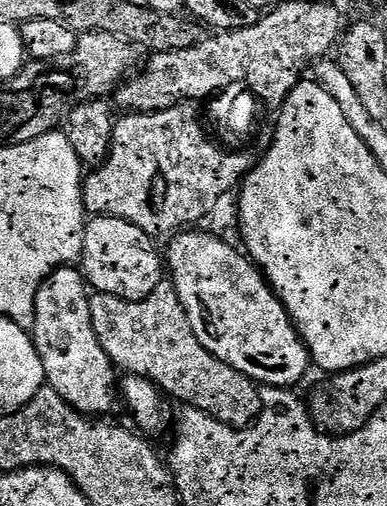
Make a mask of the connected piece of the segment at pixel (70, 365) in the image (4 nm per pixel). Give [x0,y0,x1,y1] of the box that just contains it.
[32,268,116,419]

